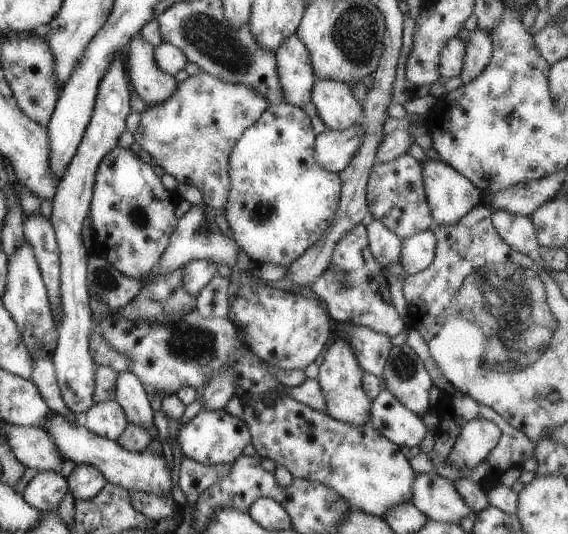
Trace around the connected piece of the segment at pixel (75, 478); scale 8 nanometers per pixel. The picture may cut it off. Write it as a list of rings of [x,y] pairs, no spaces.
[[[76,464],[66,482],[75,501],[88,501],[105,486],[106,480],[94,466]]]

